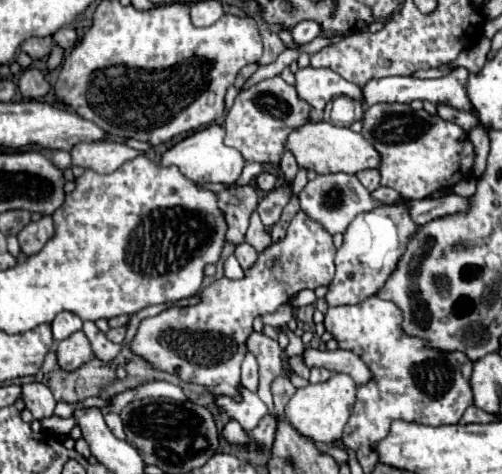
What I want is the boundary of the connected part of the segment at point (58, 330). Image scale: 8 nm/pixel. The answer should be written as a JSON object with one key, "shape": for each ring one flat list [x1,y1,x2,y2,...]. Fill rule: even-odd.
{"shape":[[68,311,58,313,56,319,52,321,52,337,56,341,66,339,68,335,72,335,74,331,80,331,80,329,82,329,82,319,74,313,68,313]]}

